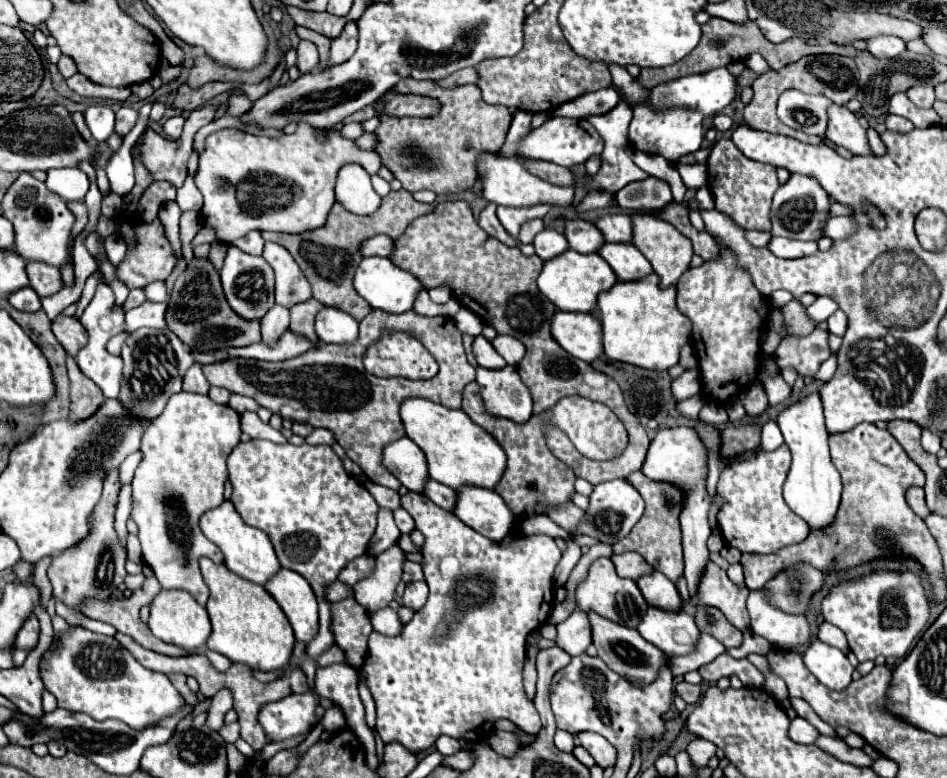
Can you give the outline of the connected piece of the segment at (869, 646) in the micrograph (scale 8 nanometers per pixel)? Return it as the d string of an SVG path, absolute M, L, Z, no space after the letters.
M876 571L860 581L842 581L822 601L824 619L844 631L850 651L860 663L878 655L906 657L912 641L928 623L928 611L930 599L920 577L912 571Z

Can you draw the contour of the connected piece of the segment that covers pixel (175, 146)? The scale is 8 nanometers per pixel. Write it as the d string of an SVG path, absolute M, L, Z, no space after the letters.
M208 105L208 107L202 107L202 109L196 109L190 113L190 117L186 119L186 125L184 125L184 131L182 131L182 137L176 139L176 141L166 141L162 139L158 133L154 133L150 127L142 133L142 139L140 139L140 151L138 151L138 157L140 161L144 163L144 167L152 173L152 179L154 181L170 181L174 187L182 187L186 175L188 175L188 169L186 169L186 163L188 163L188 157L192 153L192 143L194 143L194 135L200 127L208 125L214 115L216 115L216 105Z

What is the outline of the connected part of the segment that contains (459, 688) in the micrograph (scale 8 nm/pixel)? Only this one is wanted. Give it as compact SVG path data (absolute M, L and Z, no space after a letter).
M408 491L400 505L416 521L416 529L424 535L422 569L430 595L426 605L414 613L412 621L402 627L396 637L372 633L368 641L368 657L358 669L370 689L378 711L378 735L384 743L402 743L412 753L430 749L440 735L454 739L484 741L498 719L508 719L528 733L540 731L540 715L522 687L522 667L526 659L526 637L548 619L554 601L554 569L562 551L548 535L522 535L518 523L512 541L488 541L474 529L458 523L450 511L440 511L426 495Z

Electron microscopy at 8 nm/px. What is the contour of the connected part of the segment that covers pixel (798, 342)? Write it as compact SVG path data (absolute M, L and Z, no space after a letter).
M820 327L806 337L784 337L774 351L774 359L780 369L792 367L804 377L812 377L830 355L828 331L822 331Z

